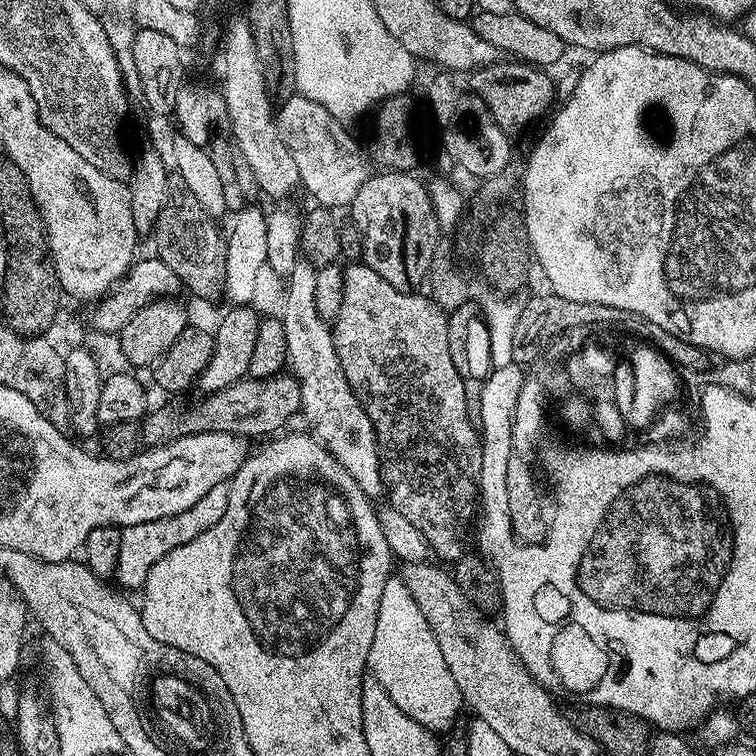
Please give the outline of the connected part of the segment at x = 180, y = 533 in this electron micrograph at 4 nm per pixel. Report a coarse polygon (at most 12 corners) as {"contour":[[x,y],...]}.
{"contour":[[227,483],[190,510],[123,529],[114,573],[143,589],[154,562],[226,514]]}

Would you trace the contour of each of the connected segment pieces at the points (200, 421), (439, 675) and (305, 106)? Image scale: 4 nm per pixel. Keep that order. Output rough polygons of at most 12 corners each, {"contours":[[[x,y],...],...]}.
{"contours":[[[296,377],[241,379],[141,421],[148,446],[194,433],[272,436],[300,412]],[[403,579],[382,590],[367,671],[441,734],[462,709]],[[294,94],[276,129],[300,184],[347,209],[369,157],[326,106]]]}

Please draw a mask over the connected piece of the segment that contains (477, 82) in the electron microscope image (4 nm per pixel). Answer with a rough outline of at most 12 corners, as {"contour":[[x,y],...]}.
{"contour":[[497,62],[467,77],[515,134],[553,107],[547,71]]}

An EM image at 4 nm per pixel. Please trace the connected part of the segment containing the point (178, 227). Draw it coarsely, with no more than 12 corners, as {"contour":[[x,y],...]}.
{"contour":[[180,186],[155,255],[200,300],[221,299],[227,239]]}

